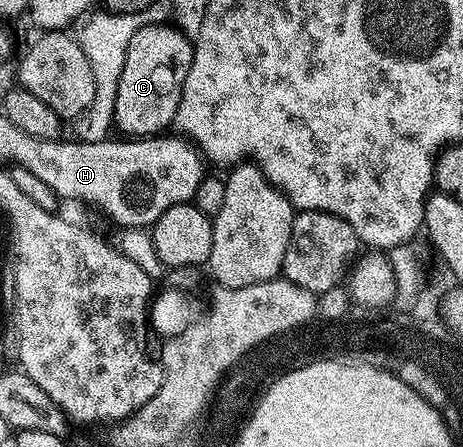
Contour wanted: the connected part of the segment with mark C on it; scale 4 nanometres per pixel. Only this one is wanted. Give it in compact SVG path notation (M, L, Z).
M145 24L135 32L133 39L129 39L121 83L117 83L114 123L114 128L120 129L124 138L153 137L172 128L195 47L192 38L171 25Z

